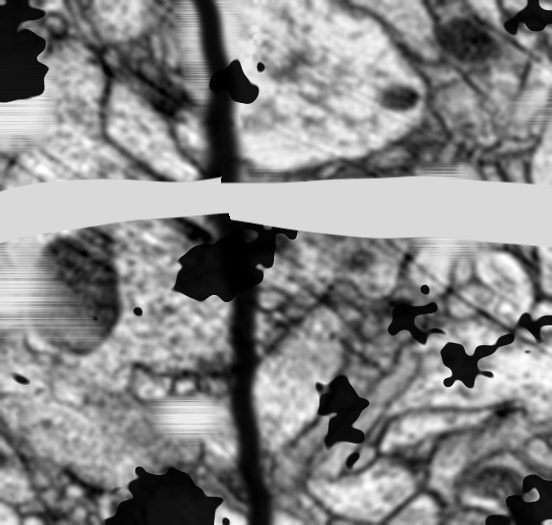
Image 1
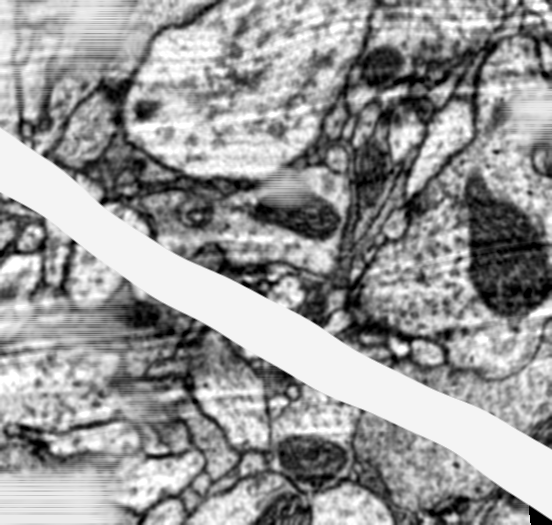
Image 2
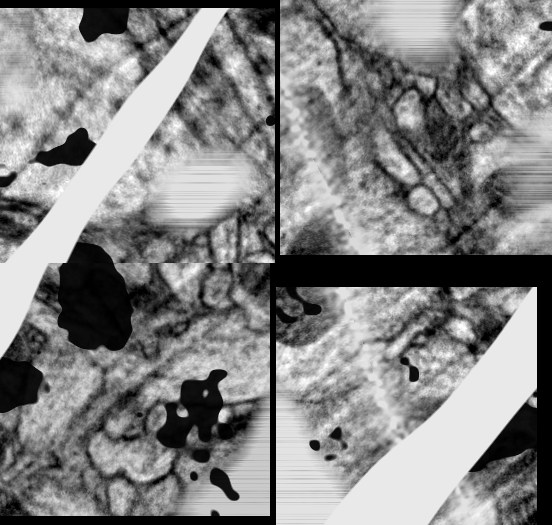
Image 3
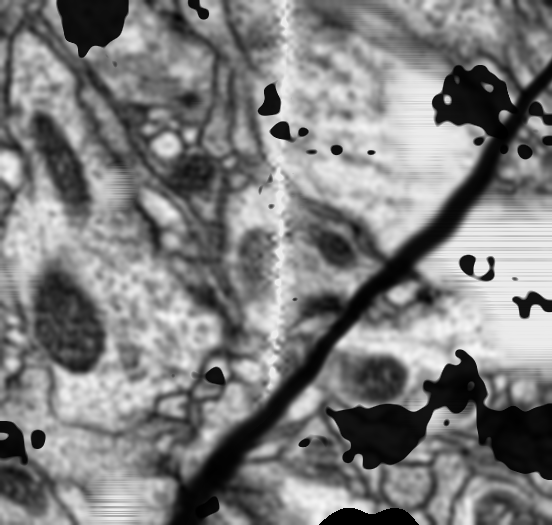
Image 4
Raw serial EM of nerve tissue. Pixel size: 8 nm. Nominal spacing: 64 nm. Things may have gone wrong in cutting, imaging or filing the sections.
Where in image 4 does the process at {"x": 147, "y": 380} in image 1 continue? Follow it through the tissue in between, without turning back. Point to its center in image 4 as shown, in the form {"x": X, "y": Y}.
{"x": 176, "y": 407}

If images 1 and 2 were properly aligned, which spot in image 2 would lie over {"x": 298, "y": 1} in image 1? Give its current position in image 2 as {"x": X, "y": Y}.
{"x": 230, "y": 15}

